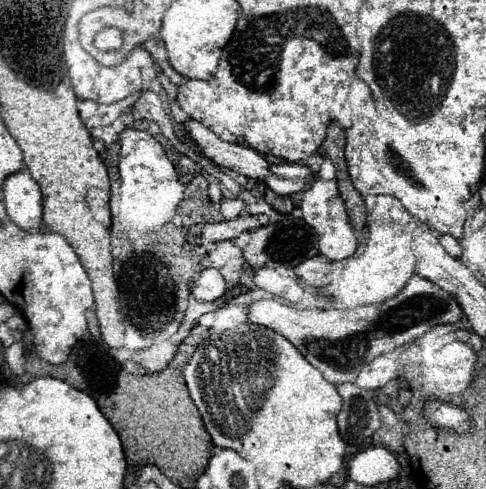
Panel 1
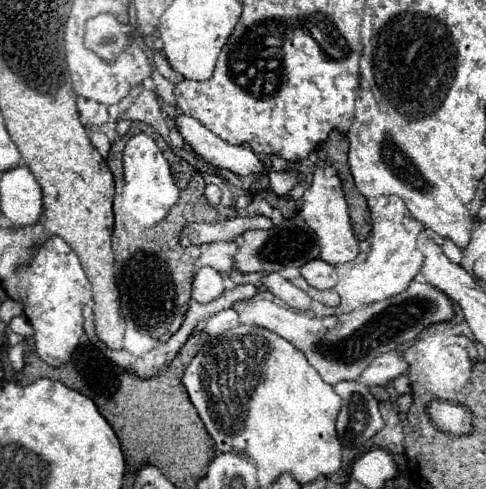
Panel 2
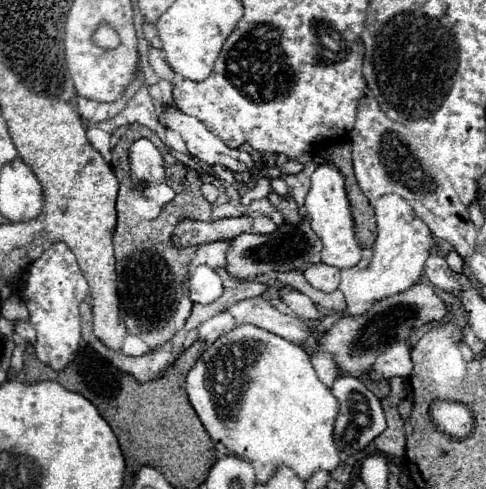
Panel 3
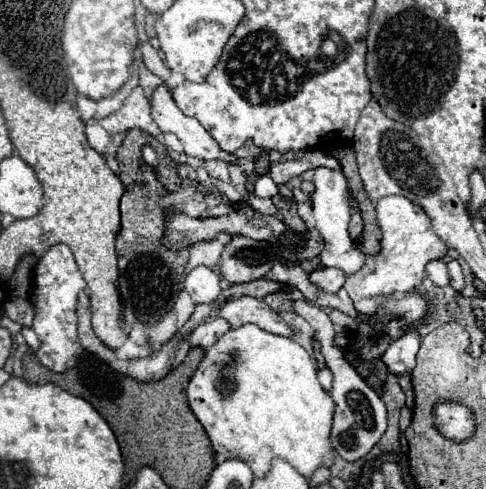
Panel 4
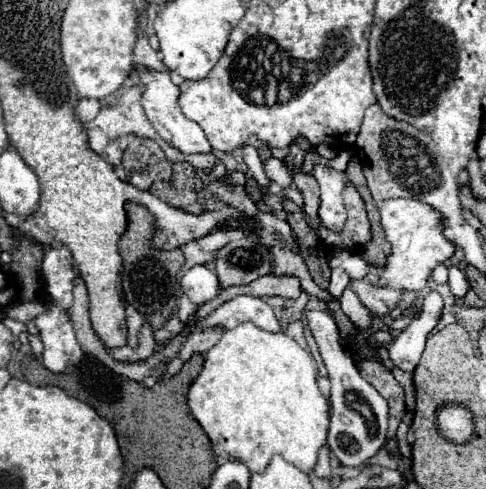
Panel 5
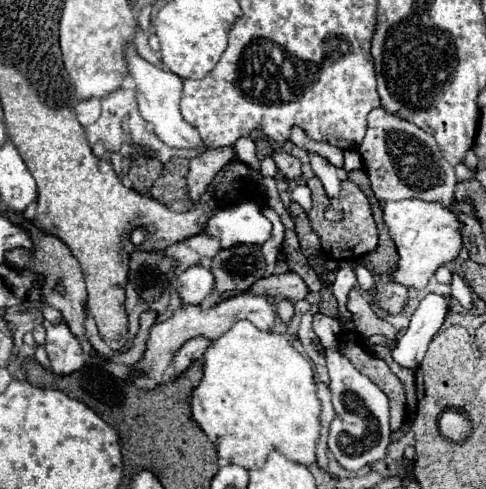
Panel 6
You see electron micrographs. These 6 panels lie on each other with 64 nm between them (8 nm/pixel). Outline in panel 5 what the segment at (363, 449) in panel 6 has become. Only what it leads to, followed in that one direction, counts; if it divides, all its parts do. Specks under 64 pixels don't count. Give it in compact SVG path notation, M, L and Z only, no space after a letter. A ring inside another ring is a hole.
M314 310L308 312L310 330L320 346L322 360L328 368L328 378L332 382L330 394L330 428L328 428L328 446L336 454L336 458L350 468L362 466L366 460L378 454L378 450L386 444L388 430L388 402L380 396L380 392L368 384L358 368L352 362L350 352L340 342L340 332L334 318L328 312Z

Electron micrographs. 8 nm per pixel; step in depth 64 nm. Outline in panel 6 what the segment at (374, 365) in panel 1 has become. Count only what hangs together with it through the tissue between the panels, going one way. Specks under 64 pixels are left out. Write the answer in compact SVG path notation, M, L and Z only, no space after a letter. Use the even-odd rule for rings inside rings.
M428 294L418 310L412 314L408 330L398 340L398 346L392 350L392 358L410 370L416 370L424 358L428 344L438 334L444 318L448 314L448 300L438 294Z

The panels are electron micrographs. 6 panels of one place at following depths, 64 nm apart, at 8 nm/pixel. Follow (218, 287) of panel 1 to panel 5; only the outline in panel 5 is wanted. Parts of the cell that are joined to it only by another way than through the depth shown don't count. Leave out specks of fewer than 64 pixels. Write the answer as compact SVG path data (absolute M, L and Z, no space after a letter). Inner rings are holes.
M194 266L194 268L190 268L182 276L180 286L182 286L182 292L196 306L202 306L204 302L212 300L218 294L218 278L206 266Z

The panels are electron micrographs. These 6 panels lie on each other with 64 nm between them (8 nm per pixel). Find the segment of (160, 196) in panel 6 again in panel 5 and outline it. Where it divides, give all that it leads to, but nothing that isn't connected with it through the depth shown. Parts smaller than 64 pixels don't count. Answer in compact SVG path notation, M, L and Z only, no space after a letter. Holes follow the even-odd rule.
M174 162L172 164L172 180L154 182L150 186L150 192L174 208L186 208L188 204L196 204L198 196L194 192L192 174L194 174L192 164Z

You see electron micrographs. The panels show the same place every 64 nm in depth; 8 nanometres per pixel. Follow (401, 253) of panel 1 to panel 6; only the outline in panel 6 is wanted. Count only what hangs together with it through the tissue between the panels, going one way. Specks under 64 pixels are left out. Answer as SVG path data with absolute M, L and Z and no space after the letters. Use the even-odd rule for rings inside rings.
M410 198L410 200L400 200L400 202L386 202L384 204L384 222L396 242L400 262L398 270L392 274L394 282L400 282L408 288L424 288L434 276L434 272L458 258L464 242L462 242L462 228L464 224L460 222L458 214L452 212L450 208L444 208L440 202L426 202L420 198Z

